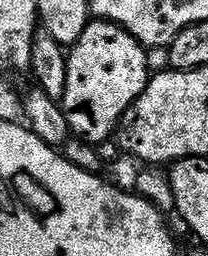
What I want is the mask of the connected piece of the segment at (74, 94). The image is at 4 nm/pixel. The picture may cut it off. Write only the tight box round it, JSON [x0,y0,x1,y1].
[62,19,146,143]

